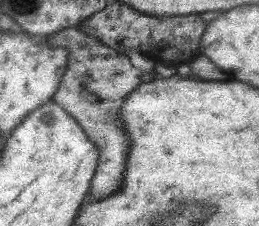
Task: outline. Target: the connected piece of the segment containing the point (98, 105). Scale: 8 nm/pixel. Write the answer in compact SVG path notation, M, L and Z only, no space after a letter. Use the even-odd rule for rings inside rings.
M72 26L45 37L52 48L68 48L69 63L60 87L53 96L54 104L63 107L77 119L85 129L90 140L98 146L101 159L94 171L93 181L85 203L100 201L110 197L120 189L126 174L129 159L130 134L126 132L125 123L119 119L118 113L125 101L142 83L148 83L159 76L155 70L144 72L133 65L126 53L110 48L96 36L88 36L77 26Z

